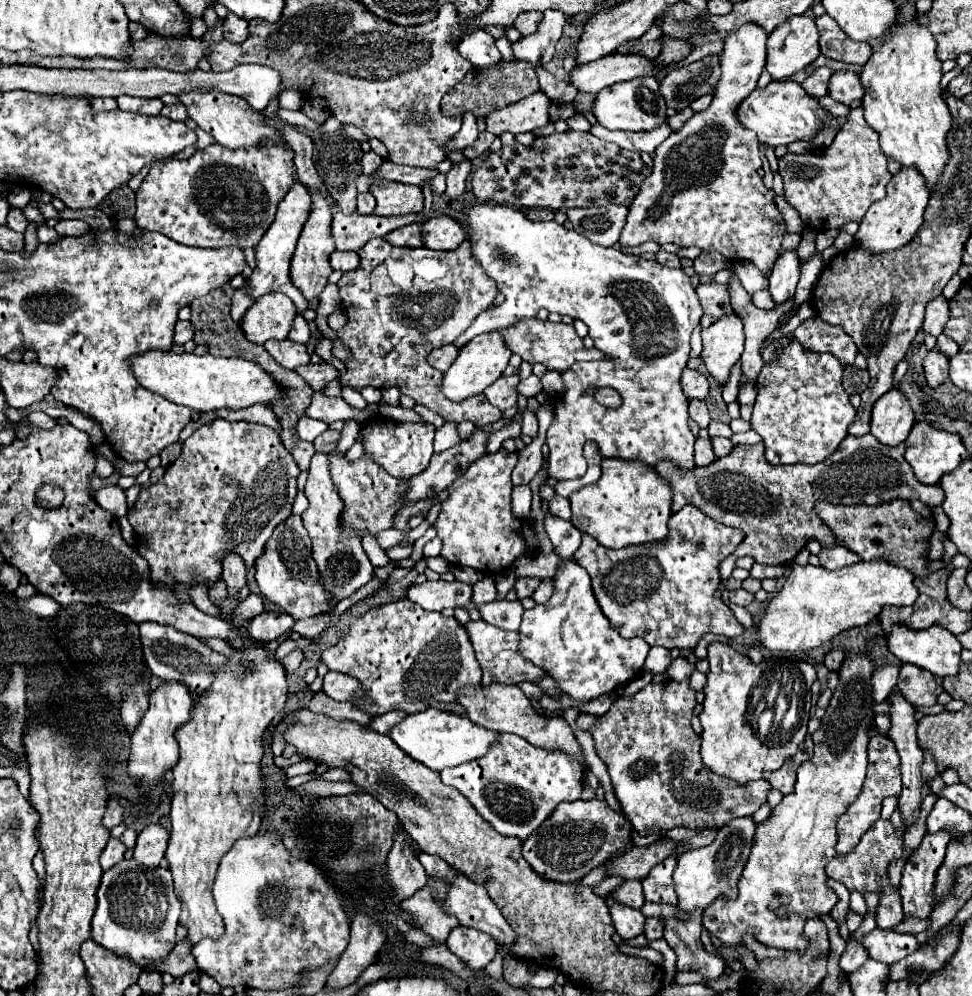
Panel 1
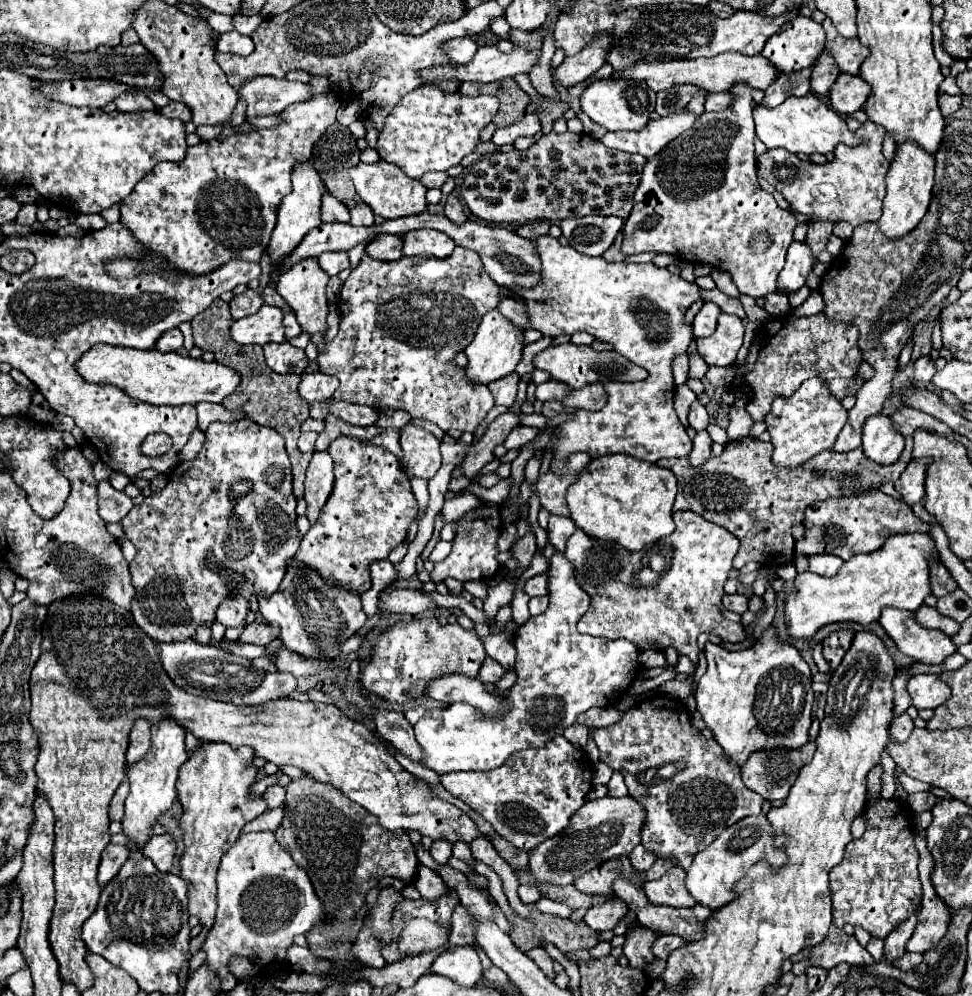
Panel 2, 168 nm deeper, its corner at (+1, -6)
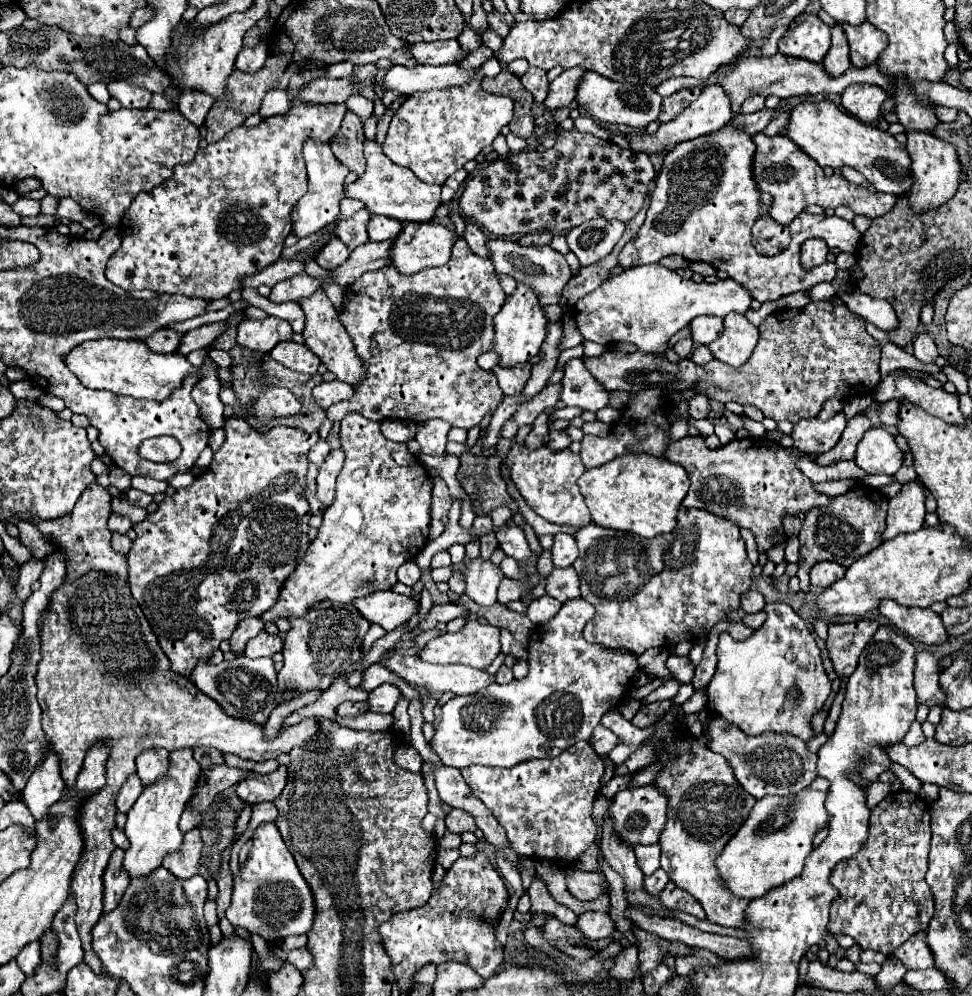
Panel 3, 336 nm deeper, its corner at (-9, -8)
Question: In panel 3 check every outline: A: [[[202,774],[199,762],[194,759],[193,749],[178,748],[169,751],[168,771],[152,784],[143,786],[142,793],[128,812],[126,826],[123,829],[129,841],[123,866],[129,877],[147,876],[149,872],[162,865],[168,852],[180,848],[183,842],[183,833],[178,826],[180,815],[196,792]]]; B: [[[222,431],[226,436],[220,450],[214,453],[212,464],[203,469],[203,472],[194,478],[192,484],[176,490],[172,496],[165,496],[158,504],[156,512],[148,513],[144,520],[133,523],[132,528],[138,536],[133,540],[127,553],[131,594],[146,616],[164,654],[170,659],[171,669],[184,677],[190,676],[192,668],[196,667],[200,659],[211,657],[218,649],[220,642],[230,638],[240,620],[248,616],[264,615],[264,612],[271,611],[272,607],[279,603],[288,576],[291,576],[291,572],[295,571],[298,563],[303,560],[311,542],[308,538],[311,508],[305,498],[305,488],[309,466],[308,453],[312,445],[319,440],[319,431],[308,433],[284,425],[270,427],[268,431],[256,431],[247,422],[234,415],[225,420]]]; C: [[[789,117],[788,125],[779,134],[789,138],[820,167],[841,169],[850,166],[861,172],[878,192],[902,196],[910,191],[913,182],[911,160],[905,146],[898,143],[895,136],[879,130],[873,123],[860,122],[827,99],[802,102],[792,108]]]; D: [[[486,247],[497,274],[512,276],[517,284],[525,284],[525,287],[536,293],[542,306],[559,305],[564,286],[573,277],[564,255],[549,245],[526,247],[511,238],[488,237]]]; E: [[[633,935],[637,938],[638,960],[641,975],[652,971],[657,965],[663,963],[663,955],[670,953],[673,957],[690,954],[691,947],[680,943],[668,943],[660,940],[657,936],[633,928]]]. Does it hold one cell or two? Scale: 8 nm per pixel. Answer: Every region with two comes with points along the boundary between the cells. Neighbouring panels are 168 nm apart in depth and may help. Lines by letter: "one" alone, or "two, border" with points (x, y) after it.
A: one
B: one
C: one
D: one
E: one

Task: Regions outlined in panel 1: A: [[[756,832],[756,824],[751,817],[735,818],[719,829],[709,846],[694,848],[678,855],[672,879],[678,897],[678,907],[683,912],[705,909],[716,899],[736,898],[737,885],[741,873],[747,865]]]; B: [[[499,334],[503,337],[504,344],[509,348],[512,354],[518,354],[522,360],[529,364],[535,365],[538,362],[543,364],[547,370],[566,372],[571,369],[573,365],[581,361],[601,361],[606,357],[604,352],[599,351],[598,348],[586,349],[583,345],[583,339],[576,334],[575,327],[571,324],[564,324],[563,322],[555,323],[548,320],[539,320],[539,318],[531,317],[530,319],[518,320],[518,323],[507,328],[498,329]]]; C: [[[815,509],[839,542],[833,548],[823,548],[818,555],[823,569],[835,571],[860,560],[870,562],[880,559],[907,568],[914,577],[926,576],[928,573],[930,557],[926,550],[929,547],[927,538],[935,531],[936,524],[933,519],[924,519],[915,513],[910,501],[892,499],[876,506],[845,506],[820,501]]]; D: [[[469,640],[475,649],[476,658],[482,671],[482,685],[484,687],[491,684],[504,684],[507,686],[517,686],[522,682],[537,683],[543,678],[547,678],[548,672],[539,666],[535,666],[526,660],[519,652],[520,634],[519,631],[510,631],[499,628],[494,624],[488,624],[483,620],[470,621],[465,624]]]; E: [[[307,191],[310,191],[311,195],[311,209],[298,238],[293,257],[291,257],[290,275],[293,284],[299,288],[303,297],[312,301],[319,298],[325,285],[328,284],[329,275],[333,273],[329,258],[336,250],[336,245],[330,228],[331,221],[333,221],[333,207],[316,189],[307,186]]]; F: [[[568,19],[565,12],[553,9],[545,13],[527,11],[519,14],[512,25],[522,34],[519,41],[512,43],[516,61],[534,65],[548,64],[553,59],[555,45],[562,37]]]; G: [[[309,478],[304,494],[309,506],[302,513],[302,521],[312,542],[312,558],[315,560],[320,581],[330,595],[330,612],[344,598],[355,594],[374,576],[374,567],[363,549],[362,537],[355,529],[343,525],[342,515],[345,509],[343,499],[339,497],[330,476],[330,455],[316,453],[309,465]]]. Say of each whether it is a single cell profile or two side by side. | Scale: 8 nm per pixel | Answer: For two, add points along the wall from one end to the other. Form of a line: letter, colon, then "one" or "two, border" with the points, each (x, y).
A: one
B: one
C: two, border (839, 545), (852, 550), (861, 559)
D: one
E: one
F: two, border (544, 13), (536, 29), (522, 37)
G: one

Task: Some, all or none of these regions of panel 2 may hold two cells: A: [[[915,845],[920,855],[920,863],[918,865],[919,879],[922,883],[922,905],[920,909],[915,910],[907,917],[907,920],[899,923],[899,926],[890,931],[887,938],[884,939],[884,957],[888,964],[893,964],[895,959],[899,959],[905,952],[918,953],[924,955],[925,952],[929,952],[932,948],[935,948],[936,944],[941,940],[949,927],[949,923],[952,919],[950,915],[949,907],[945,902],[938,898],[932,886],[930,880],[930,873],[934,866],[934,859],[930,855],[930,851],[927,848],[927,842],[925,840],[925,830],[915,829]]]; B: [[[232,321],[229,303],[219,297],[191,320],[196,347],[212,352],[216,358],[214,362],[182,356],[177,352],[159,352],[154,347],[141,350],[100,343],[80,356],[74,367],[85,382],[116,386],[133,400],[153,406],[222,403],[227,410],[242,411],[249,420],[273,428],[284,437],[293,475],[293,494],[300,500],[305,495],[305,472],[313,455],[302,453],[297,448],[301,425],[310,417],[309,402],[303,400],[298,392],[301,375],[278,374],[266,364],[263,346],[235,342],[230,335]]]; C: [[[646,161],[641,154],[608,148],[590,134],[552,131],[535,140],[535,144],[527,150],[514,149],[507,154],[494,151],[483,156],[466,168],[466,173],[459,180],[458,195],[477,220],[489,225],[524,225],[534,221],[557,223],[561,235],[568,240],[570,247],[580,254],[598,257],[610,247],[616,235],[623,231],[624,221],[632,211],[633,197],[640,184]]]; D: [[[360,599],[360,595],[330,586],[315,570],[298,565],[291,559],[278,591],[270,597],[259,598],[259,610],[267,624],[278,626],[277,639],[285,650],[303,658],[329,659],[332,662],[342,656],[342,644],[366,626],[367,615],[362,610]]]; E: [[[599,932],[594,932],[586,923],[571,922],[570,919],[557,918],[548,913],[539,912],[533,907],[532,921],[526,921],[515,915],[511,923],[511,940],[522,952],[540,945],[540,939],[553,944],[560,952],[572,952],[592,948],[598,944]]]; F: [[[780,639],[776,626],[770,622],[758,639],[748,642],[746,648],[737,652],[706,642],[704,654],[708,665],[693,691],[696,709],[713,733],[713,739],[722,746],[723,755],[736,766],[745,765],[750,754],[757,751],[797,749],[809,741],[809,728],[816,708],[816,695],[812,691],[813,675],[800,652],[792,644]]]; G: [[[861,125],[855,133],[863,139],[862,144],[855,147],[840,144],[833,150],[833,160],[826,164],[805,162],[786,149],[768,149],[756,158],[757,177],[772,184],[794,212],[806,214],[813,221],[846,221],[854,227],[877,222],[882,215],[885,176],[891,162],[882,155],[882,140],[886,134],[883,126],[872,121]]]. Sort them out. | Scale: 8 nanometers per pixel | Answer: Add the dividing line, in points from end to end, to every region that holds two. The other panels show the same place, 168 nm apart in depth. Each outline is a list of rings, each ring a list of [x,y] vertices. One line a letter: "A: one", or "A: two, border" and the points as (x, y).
A: two, border (919, 909), (916, 926), (904, 946), (906, 951)
B: two, border (215, 361), (230, 367), (239, 376), (238, 388), (220, 402)
C: two, border (624, 220), (617, 215), (589, 214), (565, 218), (557, 223)
D: one
E: one
F: one
G: one

